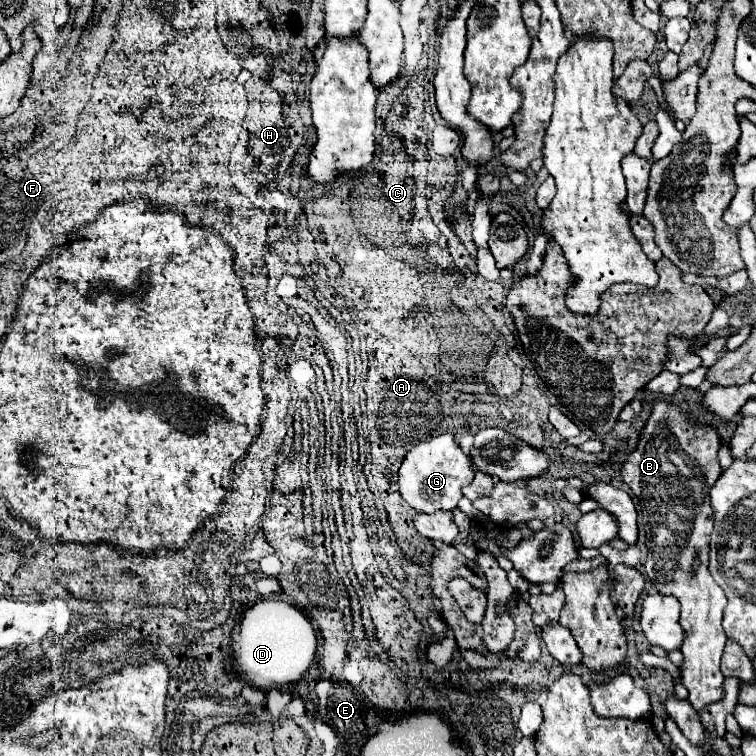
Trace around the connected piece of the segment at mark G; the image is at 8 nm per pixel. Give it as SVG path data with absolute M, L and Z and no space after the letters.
M450 432L436 436L432 440L416 444L398 470L398 486L402 498L416 510L424 514L432 514L436 510L454 510L458 500L462 498L462 488L468 486L474 478L472 460L462 452L460 446L454 444L454 436Z

